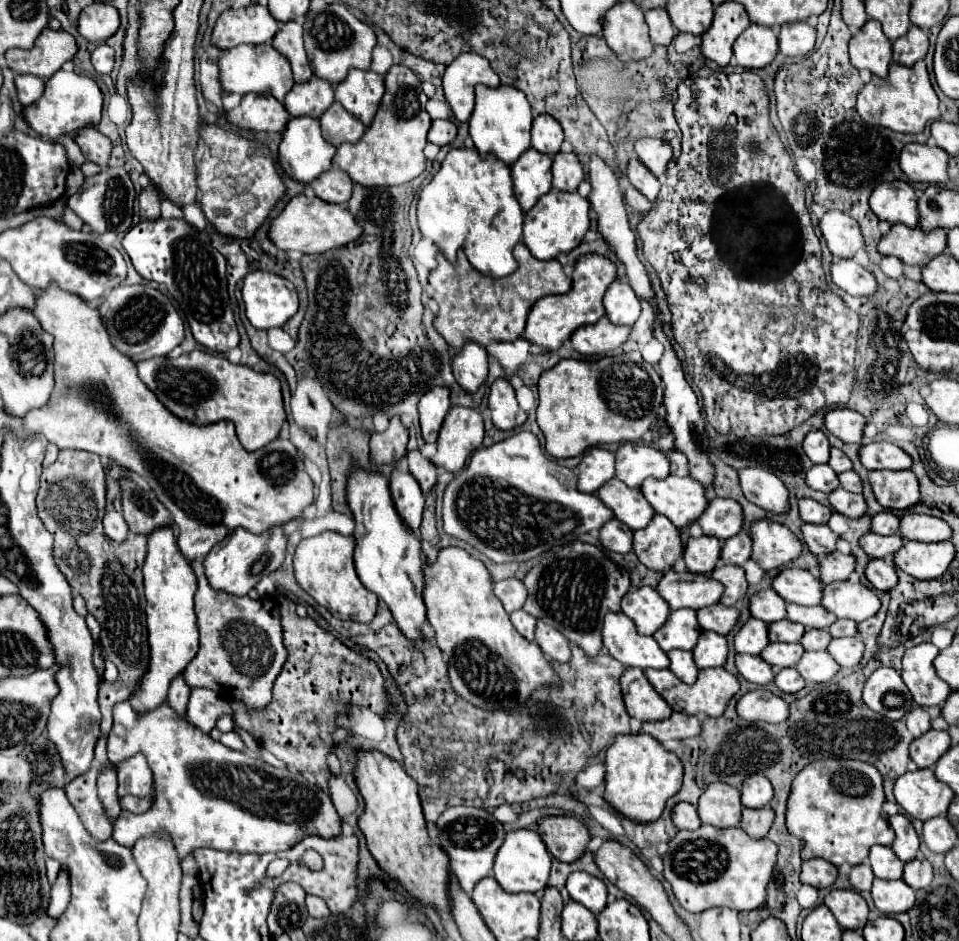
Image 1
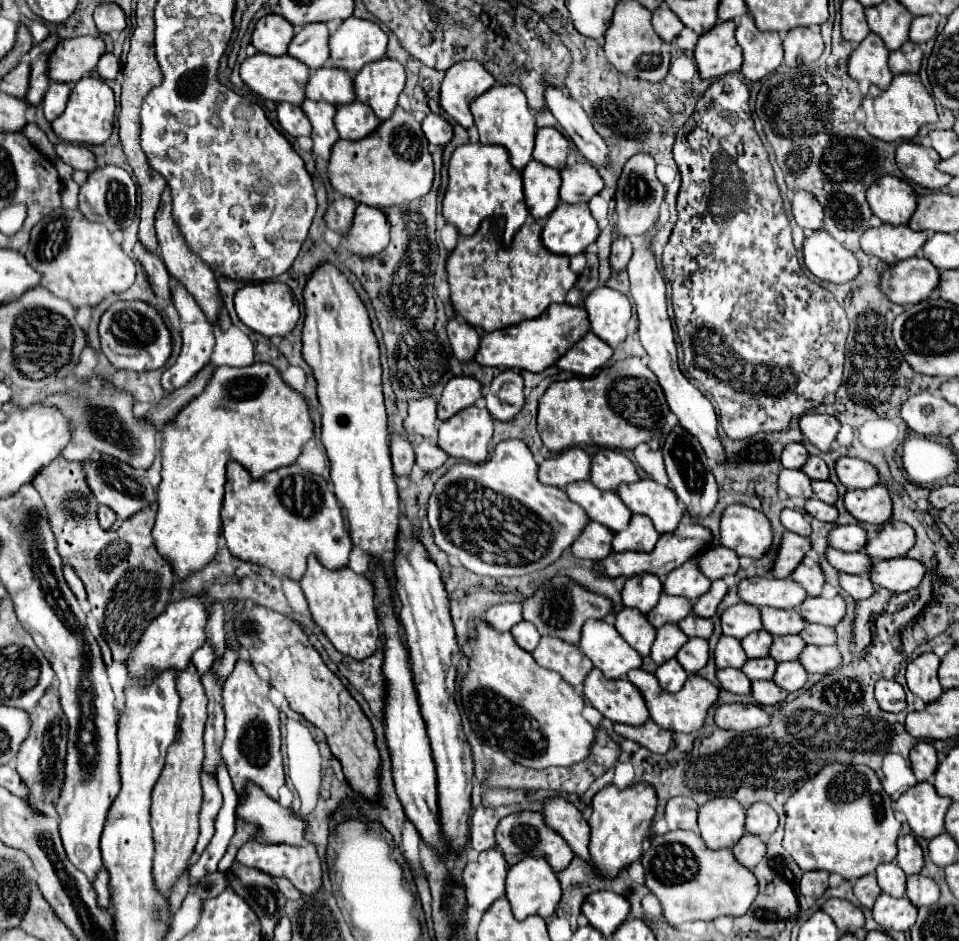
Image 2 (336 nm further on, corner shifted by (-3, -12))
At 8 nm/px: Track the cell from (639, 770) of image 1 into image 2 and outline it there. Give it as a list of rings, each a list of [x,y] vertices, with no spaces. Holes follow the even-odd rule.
[[[638,782],[636,786],[626,786],[624,790],[616,788],[614,784],[602,788],[592,798],[592,816],[588,818],[588,824],[592,828],[592,866],[596,866],[602,874],[616,876],[622,868],[638,860],[644,852],[644,840],[650,836],[656,806],[656,790],[648,782]]]

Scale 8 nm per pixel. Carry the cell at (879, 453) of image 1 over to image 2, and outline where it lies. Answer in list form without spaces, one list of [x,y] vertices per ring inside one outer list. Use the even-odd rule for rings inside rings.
[[[840,458],[836,472],[846,488],[872,488],[880,482],[876,466],[860,458]]]

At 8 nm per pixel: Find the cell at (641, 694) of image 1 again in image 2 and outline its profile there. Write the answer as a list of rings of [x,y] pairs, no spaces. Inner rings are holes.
[[[594,668],[584,680],[584,694],[590,704],[612,722],[642,726],[650,720],[644,696],[628,680],[608,680]]]

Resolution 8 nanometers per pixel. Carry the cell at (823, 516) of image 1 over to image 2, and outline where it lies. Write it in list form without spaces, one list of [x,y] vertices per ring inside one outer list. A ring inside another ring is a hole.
[[[782,510],[780,520],[782,520],[782,526],[786,530],[790,530],[790,532],[796,532],[800,536],[810,536],[812,534],[810,520],[798,510]]]

